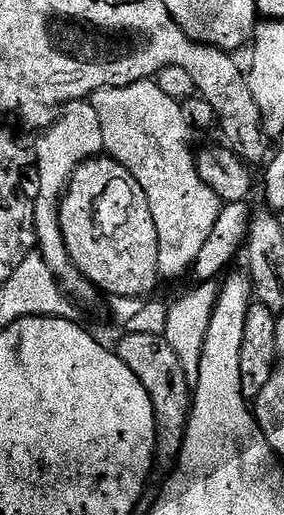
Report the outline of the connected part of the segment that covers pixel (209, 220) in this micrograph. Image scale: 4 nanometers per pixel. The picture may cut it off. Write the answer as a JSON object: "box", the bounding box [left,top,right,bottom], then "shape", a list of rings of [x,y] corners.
{"box":[89,79,221,281],"shape":[[[154,79],[142,80],[136,84],[129,86],[121,86],[120,88],[103,88],[100,92],[95,92],[89,97],[89,103],[93,106],[93,110],[97,110],[97,119],[101,122],[101,138],[103,139],[103,152],[116,160],[121,166],[125,166],[129,170],[129,174],[133,174],[133,178],[137,178],[137,182],[141,186],[141,190],[145,190],[145,198],[149,198],[149,210],[153,210],[153,222],[157,226],[157,242],[159,243],[159,253],[157,254],[157,262],[159,263],[159,274],[164,281],[175,280],[178,276],[183,276],[194,269],[197,262],[197,254],[201,254],[201,250],[205,246],[205,241],[209,239],[209,234],[213,234],[213,226],[217,226],[219,214],[221,211],[221,201],[217,198],[217,194],[213,194],[213,190],[209,190],[209,186],[205,186],[205,182],[201,182],[199,171],[195,165],[196,153],[191,152],[191,134],[193,134],[192,124],[185,120],[180,108],[180,101],[169,98],[161,90]]]}

